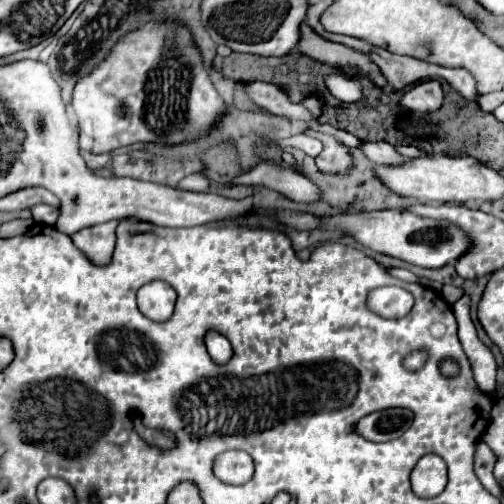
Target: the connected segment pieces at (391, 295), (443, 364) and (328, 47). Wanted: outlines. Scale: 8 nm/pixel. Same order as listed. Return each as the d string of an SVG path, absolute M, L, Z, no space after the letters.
M372 290L367 298L367 304L384 318L400 318L406 316L414 305L414 296L409 292L391 290Z
M442 358L440 360L440 372L446 376L454 376L460 372L460 364L454 358Z
M302 24L302 40L294 52L306 54L314 60L320 60L324 64L332 64L336 68L346 68L346 66L360 68L360 72L364 72L364 74L370 74L374 70L374 66L366 54L360 54L358 50L352 50L344 44L324 40L308 24Z

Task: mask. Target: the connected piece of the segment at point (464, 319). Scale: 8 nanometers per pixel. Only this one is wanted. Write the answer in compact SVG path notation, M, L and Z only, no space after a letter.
M464 295L452 306L458 324L458 337L471 364L475 382L483 392L495 395L498 362L492 350L478 338L468 310L469 304L470 299L465 299Z

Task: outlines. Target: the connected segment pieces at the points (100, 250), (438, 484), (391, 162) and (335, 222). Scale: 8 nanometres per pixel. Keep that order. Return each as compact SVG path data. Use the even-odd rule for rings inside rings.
M116 220L108 224L98 224L94 228L84 228L72 236L72 242L78 250L86 254L88 260L92 260L96 266L104 266L112 260L112 250L114 250L114 230L116 230Z
M428 454L418 460L412 472L412 490L422 498L438 496L446 486L446 466L444 460L436 454Z
M364 142L362 152L374 162L374 164L384 164L384 166L396 166L400 162L406 162L402 154L398 154L396 146L388 142Z
M378 210L370 214L340 214L322 222L326 228L342 228L352 234L360 244L376 252L394 256L394 258L413 265L438 269L446 264L456 264L470 250L470 236L452 222L420 218L408 210Z

